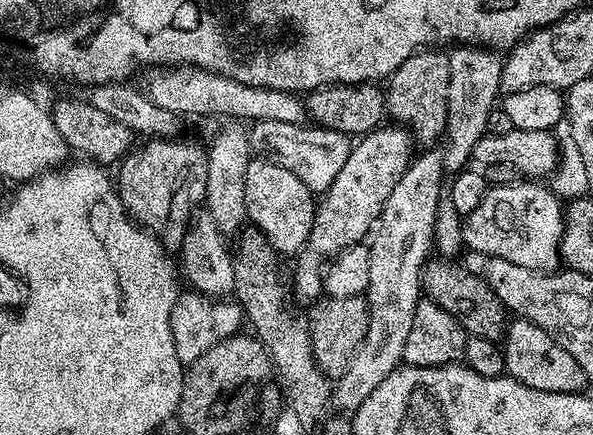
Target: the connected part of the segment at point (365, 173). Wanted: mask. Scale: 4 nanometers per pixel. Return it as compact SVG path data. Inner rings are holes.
M389 124L389 127L387 126L370 130L368 134L358 141L361 142L358 146L356 143L350 149L347 156L347 164L343 164L339 176L335 176L335 184L331 184L331 188L326 190L320 199L317 215L311 228L311 236L305 241L305 249L301 251L296 259L296 262L298 261L297 271L294 269L291 274L291 294L296 301L298 298L301 302L314 301L313 303L316 303L322 297L323 266L321 270L321 262L326 261L325 263L328 263L336 258L337 255L342 254L349 246L355 246L366 241L367 235L376 227L377 220L383 212L383 204L387 204L387 196L391 196L391 191L395 188L395 184L399 184L403 172L408 168L411 161L409 132L397 124Z

